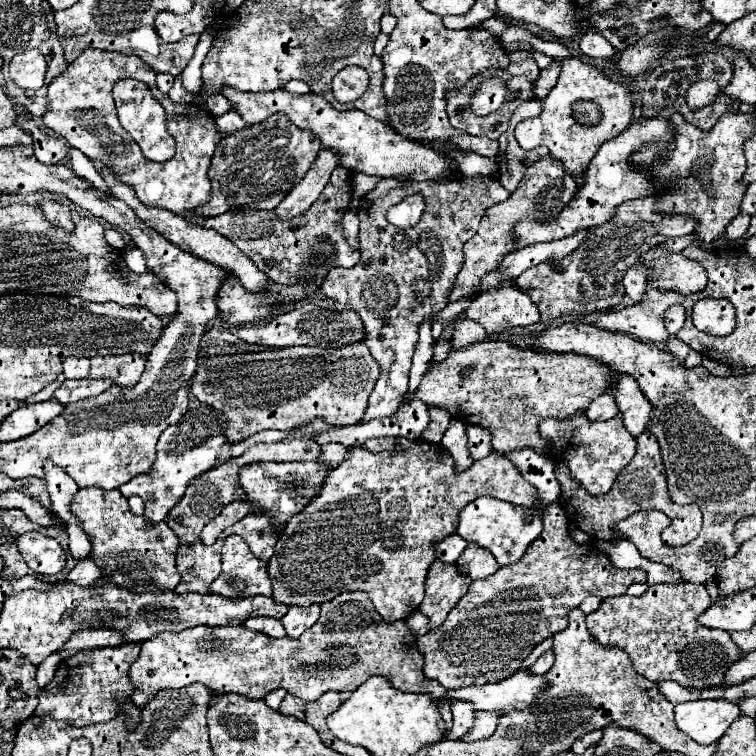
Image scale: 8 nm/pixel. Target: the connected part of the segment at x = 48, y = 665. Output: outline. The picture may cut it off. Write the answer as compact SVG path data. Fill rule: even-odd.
M55 652L37 666L36 680L41 689L53 679L55 671L61 661L62 659L61 656L59 656L59 652Z

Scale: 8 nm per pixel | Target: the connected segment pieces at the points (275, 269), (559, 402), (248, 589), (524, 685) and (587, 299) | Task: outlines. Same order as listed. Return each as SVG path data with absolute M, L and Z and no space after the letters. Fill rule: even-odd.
M335 168L331 174L329 184L317 198L317 202L293 220L279 220L275 216L275 210L231 210L221 216L213 216L205 220L205 228L217 230L221 236L231 240L243 254L251 258L259 266L261 272L265 272L273 282L293 282L295 274L307 264L317 264L315 280L321 284L329 268L345 266L355 266L361 258L359 252L355 252L347 240L343 240L343 228L339 220L343 214L349 210L349 200L351 200L351 174L345 168ZM317 256L325 256L325 264L317 262Z
M485 340L465 350L451 350L441 364L431 362L415 396L427 406L445 408L455 420L487 428L493 434L495 452L531 448L547 456L547 440L539 436L539 420L565 420L587 410L607 390L609 372L607 364L589 356L521 350L507 342ZM467 366L475 370L469 378L461 378L461 370Z
M229 536L223 542L223 572L219 580L211 584L211 592L225 598L245 598L245 596L271 596L271 580L267 574L267 564L257 560L247 548L241 536Z
M527 670L515 672L511 678L487 686L468 686L457 690L448 690L446 698L450 702L463 700L473 702L475 710L495 710L505 714L515 708L527 708L533 698L543 692L545 678L533 676Z
M651 196L623 202L605 226L595 226L589 230L587 240L583 240L575 252L561 260L543 262L535 268L529 268L515 280L515 286L537 304L541 322L561 318L565 322L579 314L601 312L619 306L625 296L623 276L635 264L635 260L649 248L695 230L695 220L681 214L663 216L653 212L653 206L655 200Z

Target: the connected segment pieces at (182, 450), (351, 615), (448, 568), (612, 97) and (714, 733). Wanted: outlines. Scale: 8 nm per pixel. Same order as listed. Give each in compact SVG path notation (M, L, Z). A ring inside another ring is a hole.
M211 406L191 408L177 424L169 426L161 434L157 442L157 460L153 462L151 470L147 474L135 476L131 482L123 484L119 490L125 496L131 496L131 494L141 496L145 500L145 518L151 522L161 522L165 520L167 512L175 504L179 504L189 480L211 470L217 464L219 448L225 442L227 438L223 434L223 420L219 418L219 412L215 412Z
M343 592L331 602L321 604L319 622L297 640L263 636L261 632L251 632L243 626L193 626L183 632L159 632L151 640L141 644L139 658L129 668L129 678L135 690L135 694L131 694L131 702L135 706L145 706L153 696L157 696L159 690L179 690L195 682L207 686L217 694L233 692L247 698L265 698L269 692L285 688L289 694L301 700L317 700L327 690L353 692L371 676L387 678L401 692L431 694L437 700L445 696L445 688L439 682L427 680L423 676L423 656L417 652L415 636L409 632L405 622L383 622L365 592Z
M433 560L425 580L425 598L419 606L433 628L439 628L445 620L445 612L451 610L451 598L461 598L467 592L471 580L459 574L455 564L445 564L441 560Z
M567 58L563 60L563 70L561 76L551 90L551 94L543 102L543 112L535 118L523 120L517 124L517 136L515 140L524 150L531 150L538 146L547 146L551 152L551 158L561 160L565 164L565 170L577 178L577 184L583 184L583 172L587 170L587 164L595 156L597 148L605 144L607 140L613 140L623 132L633 116L633 104L631 104L631 90L629 86L621 82L609 80L601 70L581 62L579 58ZM577 100L593 100L595 104L601 106L603 118L597 126L581 126L573 118L573 102Z
M699 700L675 706L677 728L705 746L719 742L729 724L739 716L739 706L727 700Z

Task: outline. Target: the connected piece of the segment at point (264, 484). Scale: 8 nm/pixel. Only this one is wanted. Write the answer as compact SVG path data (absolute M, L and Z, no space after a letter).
M255 462L241 468L239 484L247 498L257 502L273 518L273 522L279 524L279 530L283 530L289 518L299 514L307 502L315 498L323 486L325 474L327 468L317 462Z

